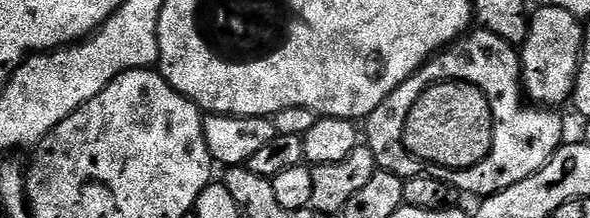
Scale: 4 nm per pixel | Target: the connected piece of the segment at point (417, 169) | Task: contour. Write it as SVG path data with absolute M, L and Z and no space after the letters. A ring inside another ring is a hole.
M472 29L462 37L451 43L450 46L439 51L427 65L405 84L398 86L382 104L365 119L365 145L373 152L375 165L380 170L388 170L404 180L425 176L436 178L443 182L443 170L435 166L419 164L417 160L409 160L403 152L399 138L405 114L411 110L413 100L423 90L425 84L437 86L453 86L455 82L463 80L473 88L477 84L479 90L487 88L491 94L491 102L495 104L495 150L487 164L479 166L471 174L471 182L453 180L451 185L458 188L464 195L479 194L486 196L496 194L505 188L513 188L513 184L521 184L529 176L536 174L550 158L564 145L562 140L563 114L551 108L540 108L525 101L523 93L523 64L521 54L516 47L501 40L501 36L493 36L488 30ZM524 102L524 103L523 103ZM527 105L527 106L526 106ZM367 126L367 130L366 130Z

